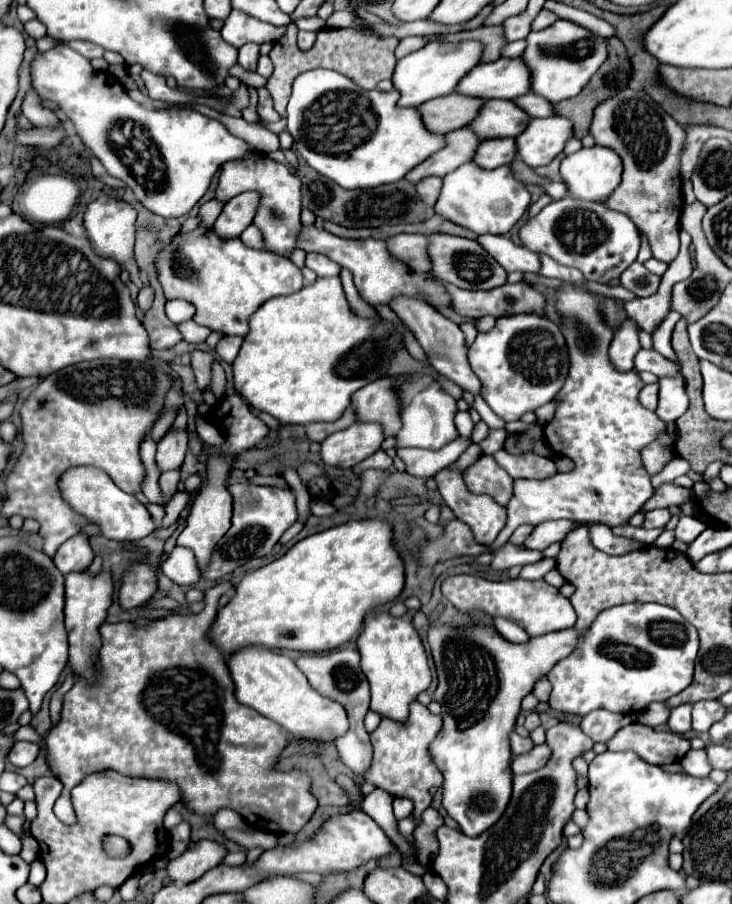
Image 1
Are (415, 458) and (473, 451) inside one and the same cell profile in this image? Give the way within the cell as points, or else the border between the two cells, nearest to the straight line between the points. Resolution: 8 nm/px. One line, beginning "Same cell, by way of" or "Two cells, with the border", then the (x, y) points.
Two cells, with the border (449, 468), (449, 466), (455, 463), (472, 443)

